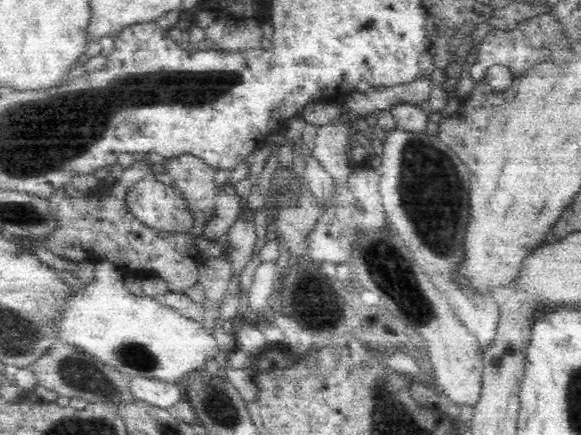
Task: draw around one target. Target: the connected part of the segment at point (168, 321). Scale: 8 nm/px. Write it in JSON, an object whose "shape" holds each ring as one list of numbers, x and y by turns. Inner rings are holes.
{"shape":[[95,255,96,277,94,283,85,285,84,295,78,295,70,304,69,314,60,322,61,337,70,344,83,347,90,355,113,365,116,369,132,377,158,379,166,383,185,387,196,375,206,371,215,371,218,359,227,353,227,361,238,351,236,334,232,337,221,336,219,330,210,329,204,321,192,319,180,313,175,307,162,305,149,296,136,297,130,295,126,288,116,280,119,269,112,260,105,255]]}

